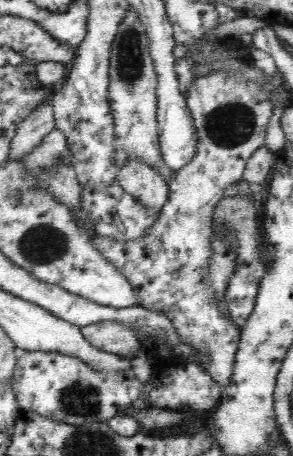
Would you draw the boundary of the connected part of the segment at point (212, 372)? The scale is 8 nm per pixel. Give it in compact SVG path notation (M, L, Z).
M205 60L204 66L198 67L195 82L186 97L197 132L196 155L185 166L176 170L168 180L168 199L160 210L157 222L145 236L133 242L121 242L115 238L98 235L92 242L95 249L101 252L101 255L130 282L137 297L137 305L147 310L157 310L171 319L179 338L185 344L192 346L196 354L202 356L204 360L202 367L223 392L231 382L241 331L223 313L205 277L206 271L210 268L211 256L213 256L213 251L211 251L214 234L212 214L220 199L224 198L225 190L242 180L244 168L251 155L264 145L274 106L266 90L262 90L260 82L246 82L244 76L231 78L228 72L221 71L219 67L217 69L205 67Z

